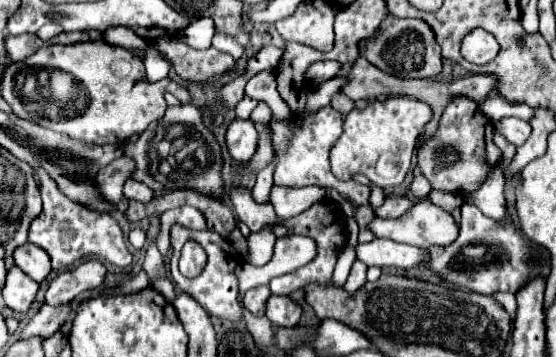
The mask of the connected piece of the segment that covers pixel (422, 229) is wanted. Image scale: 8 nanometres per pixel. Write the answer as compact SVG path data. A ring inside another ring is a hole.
M427 199L419 201L413 209L409 209L405 215L401 215L397 219L377 219L375 217L369 223L369 229L375 233L375 237L387 237L391 241L407 243L407 245L415 245L415 247L433 247L433 245L447 247L457 239L457 233L459 233L459 227L457 227L453 215L443 211L441 207L433 205Z

